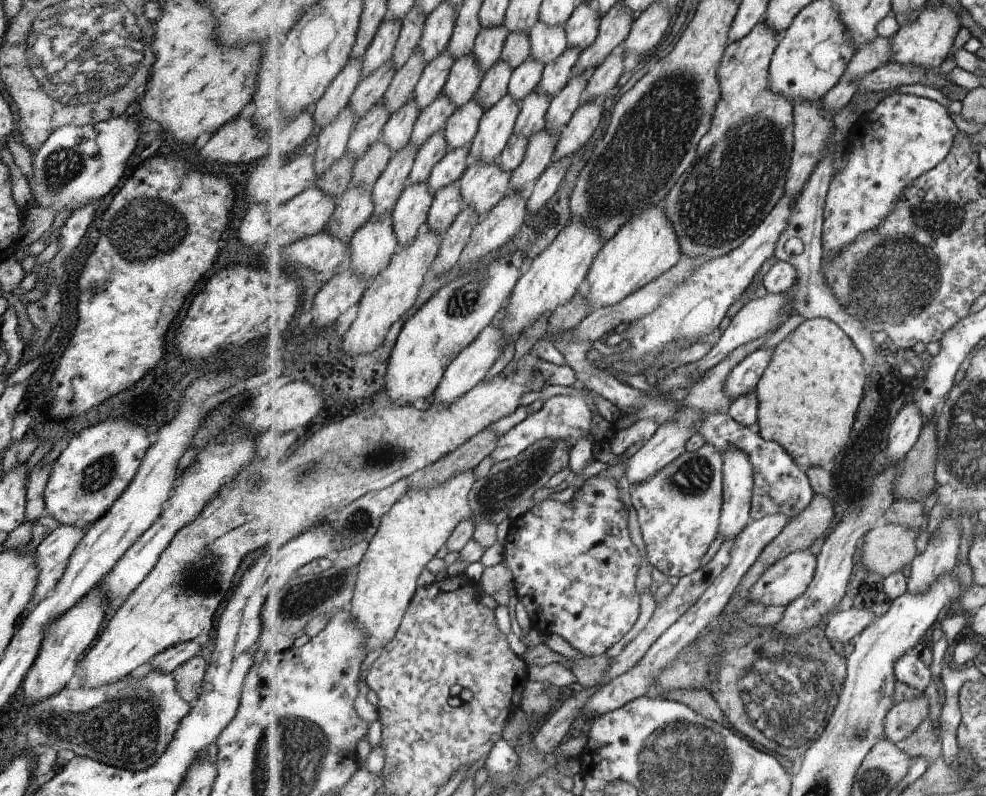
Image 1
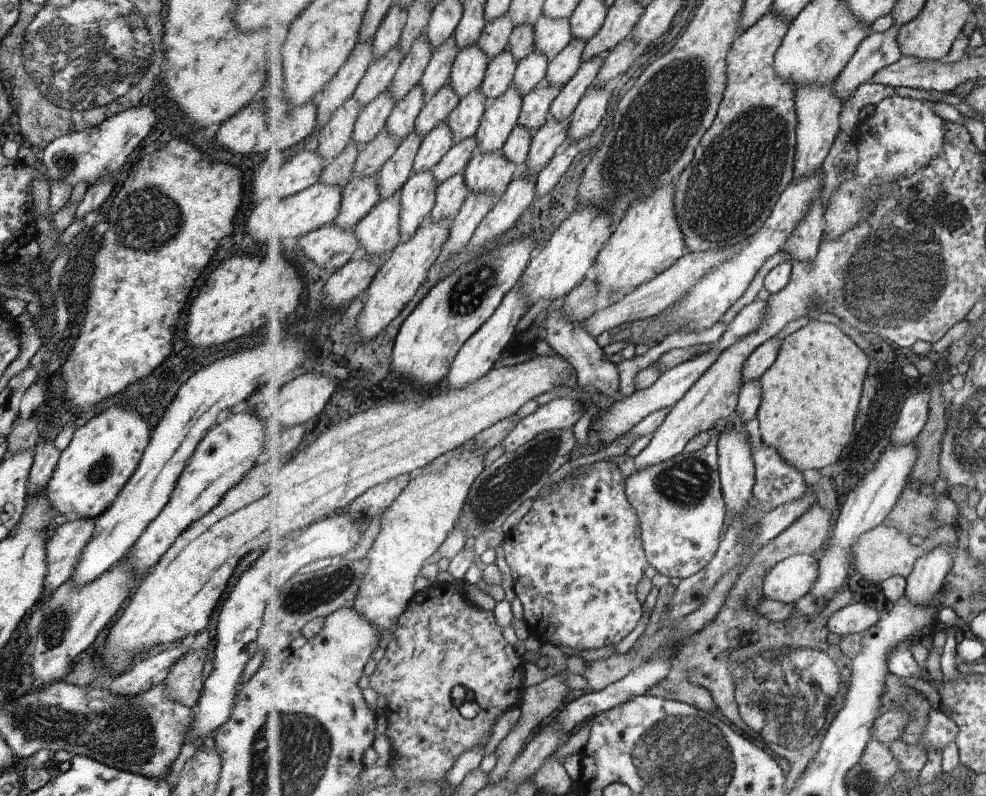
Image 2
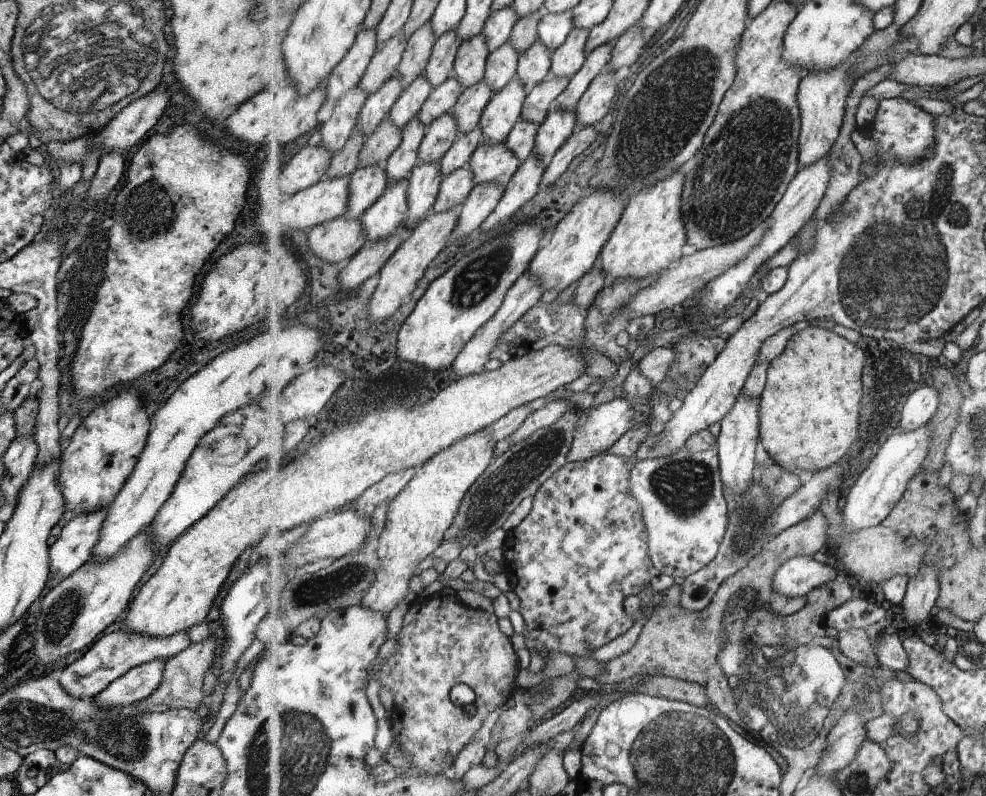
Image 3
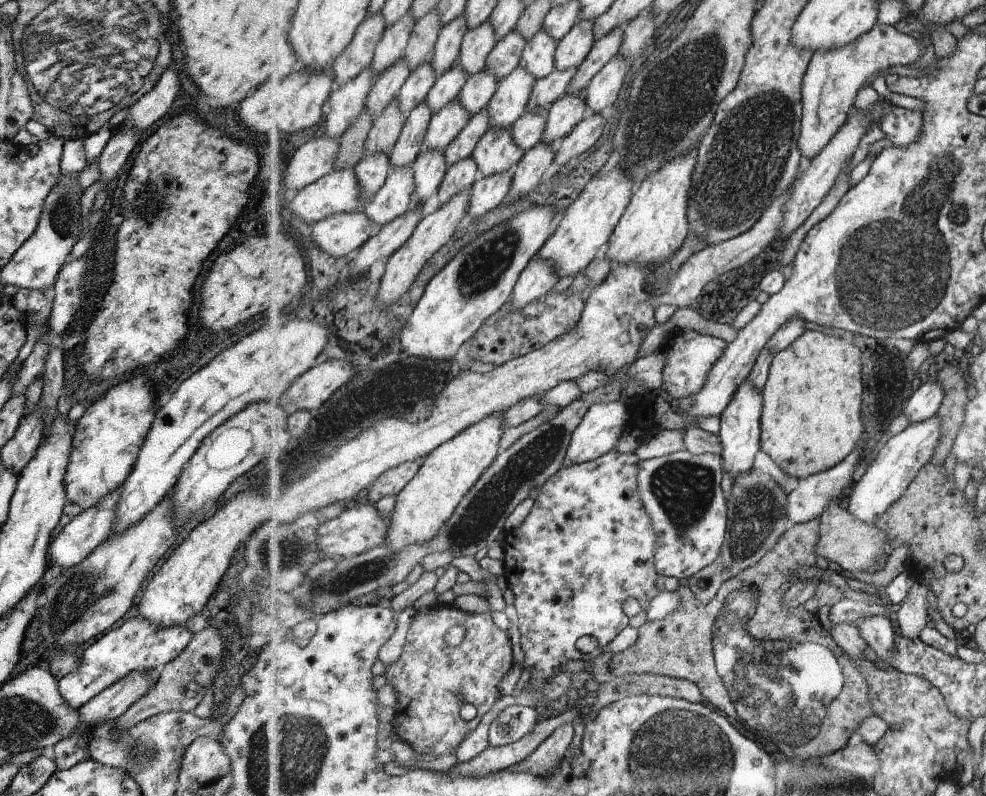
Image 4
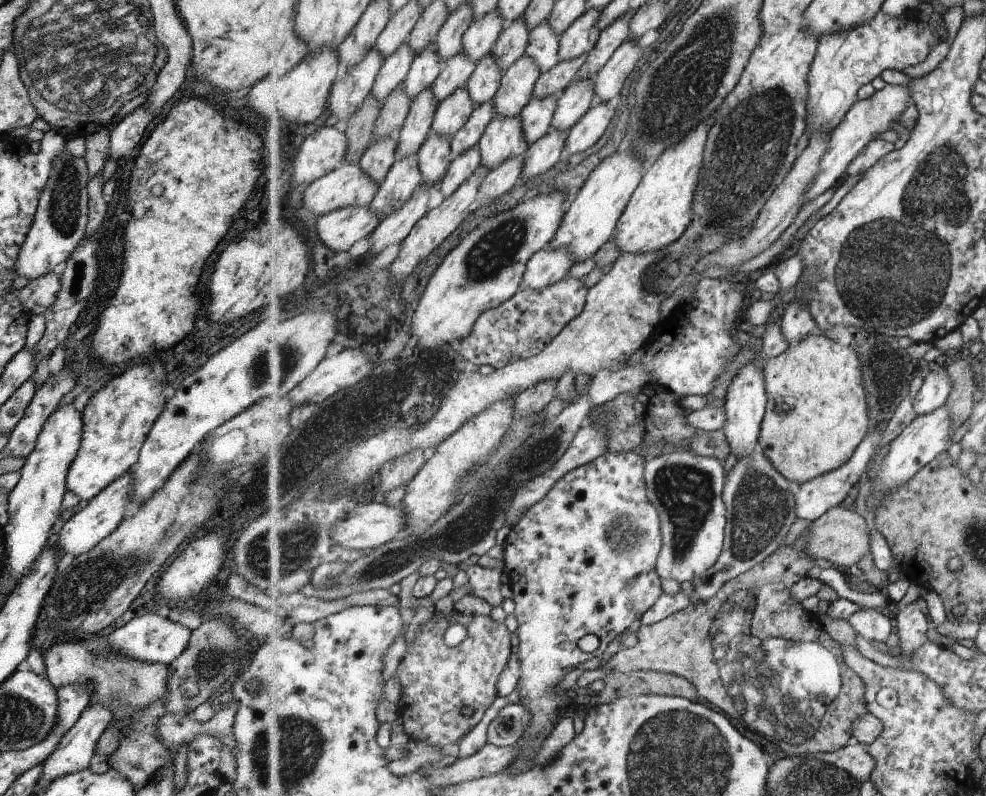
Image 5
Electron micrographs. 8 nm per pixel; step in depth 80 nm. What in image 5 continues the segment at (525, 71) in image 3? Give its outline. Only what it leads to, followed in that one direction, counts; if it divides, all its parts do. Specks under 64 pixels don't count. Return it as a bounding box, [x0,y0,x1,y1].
[526,22,560,73]

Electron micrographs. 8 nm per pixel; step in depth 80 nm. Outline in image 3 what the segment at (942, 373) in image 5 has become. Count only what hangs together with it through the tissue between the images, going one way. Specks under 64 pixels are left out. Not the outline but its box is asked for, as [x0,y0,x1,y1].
[900,385,940,433]

